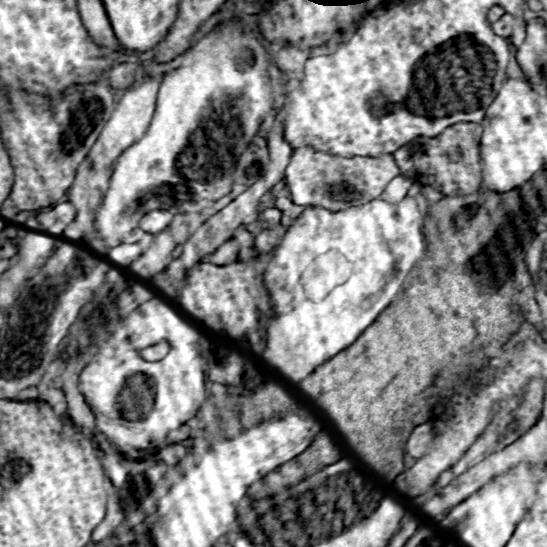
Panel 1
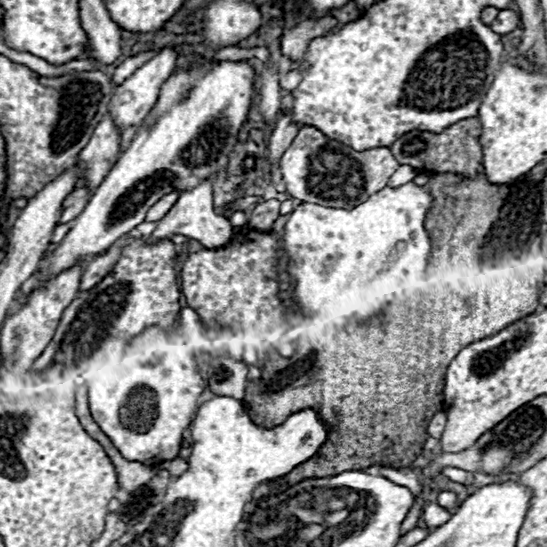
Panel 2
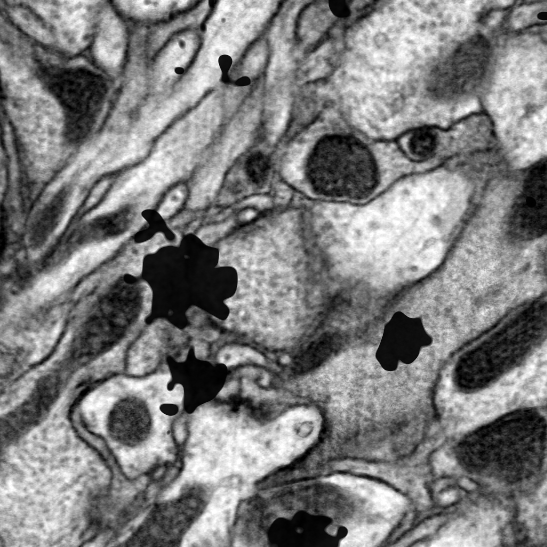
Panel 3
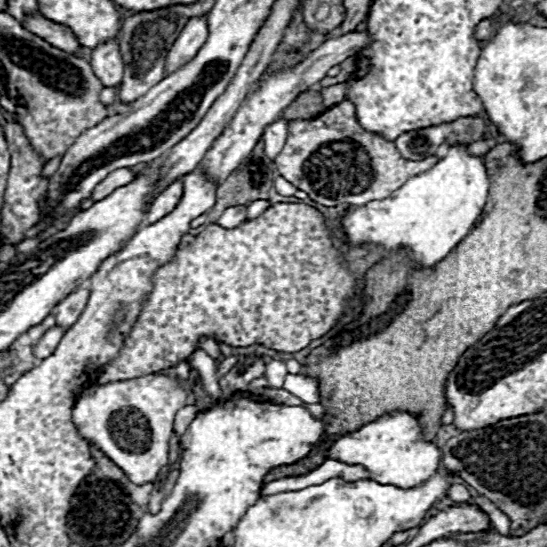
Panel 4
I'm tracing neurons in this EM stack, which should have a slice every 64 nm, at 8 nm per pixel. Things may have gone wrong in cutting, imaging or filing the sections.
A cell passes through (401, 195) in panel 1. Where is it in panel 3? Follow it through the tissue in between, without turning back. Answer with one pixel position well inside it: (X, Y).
(430, 164)

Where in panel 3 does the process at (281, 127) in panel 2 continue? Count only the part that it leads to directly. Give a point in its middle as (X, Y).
(308, 112)

